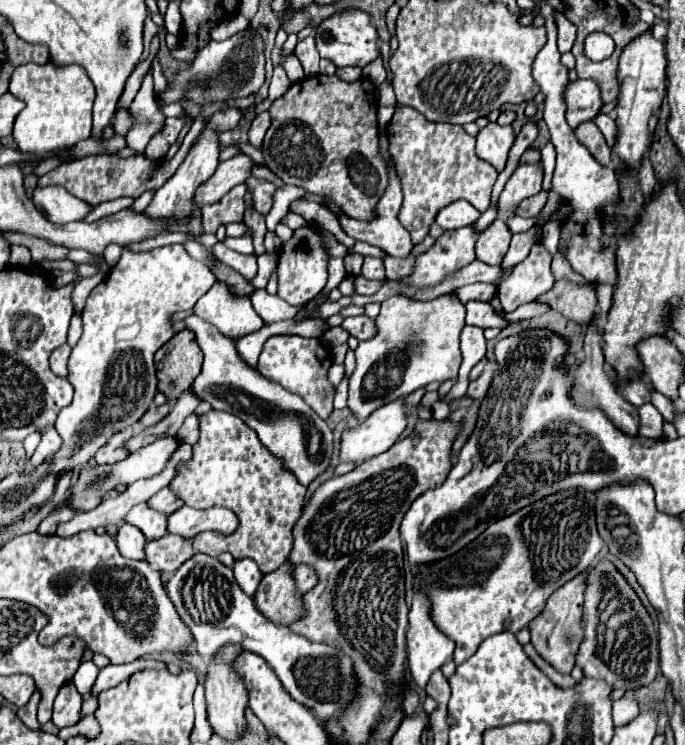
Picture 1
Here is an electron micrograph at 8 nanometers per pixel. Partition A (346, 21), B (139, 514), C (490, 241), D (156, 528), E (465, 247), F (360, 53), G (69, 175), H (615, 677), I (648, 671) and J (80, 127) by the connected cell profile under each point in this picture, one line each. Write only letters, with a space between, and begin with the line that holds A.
A F
B D
C
E
G
H I
J

